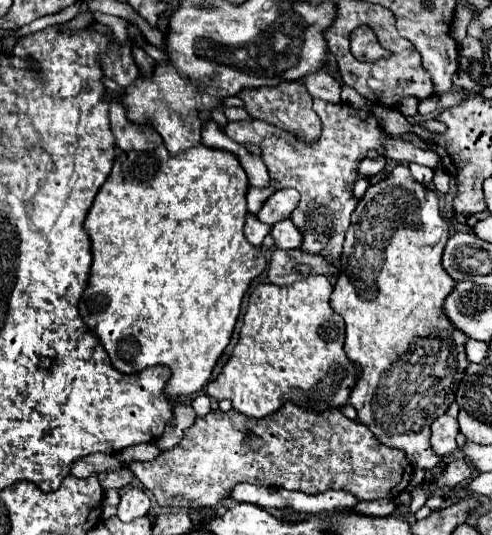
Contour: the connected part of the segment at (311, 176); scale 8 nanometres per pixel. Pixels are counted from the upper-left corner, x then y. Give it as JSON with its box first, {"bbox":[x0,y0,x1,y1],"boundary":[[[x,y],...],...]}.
{"bbox":[223,99,439,259],"boundary":[[[313,99],[313,111],[321,119],[321,137],[315,141],[301,141],[291,131],[283,131],[265,121],[235,121],[223,131],[237,143],[255,143],[261,147],[261,159],[269,169],[271,187],[293,187],[301,193],[301,201],[293,211],[291,219],[303,231],[303,251],[313,253],[313,241],[317,243],[321,255],[337,259],[343,247],[343,235],[349,229],[349,217],[357,205],[351,195],[353,183],[357,179],[357,167],[367,157],[369,151],[383,153],[385,157],[399,163],[419,163],[431,169],[439,167],[439,157],[431,149],[421,149],[405,139],[387,137],[379,127],[379,121],[371,111],[359,111],[349,103],[327,103],[323,99]]]}

